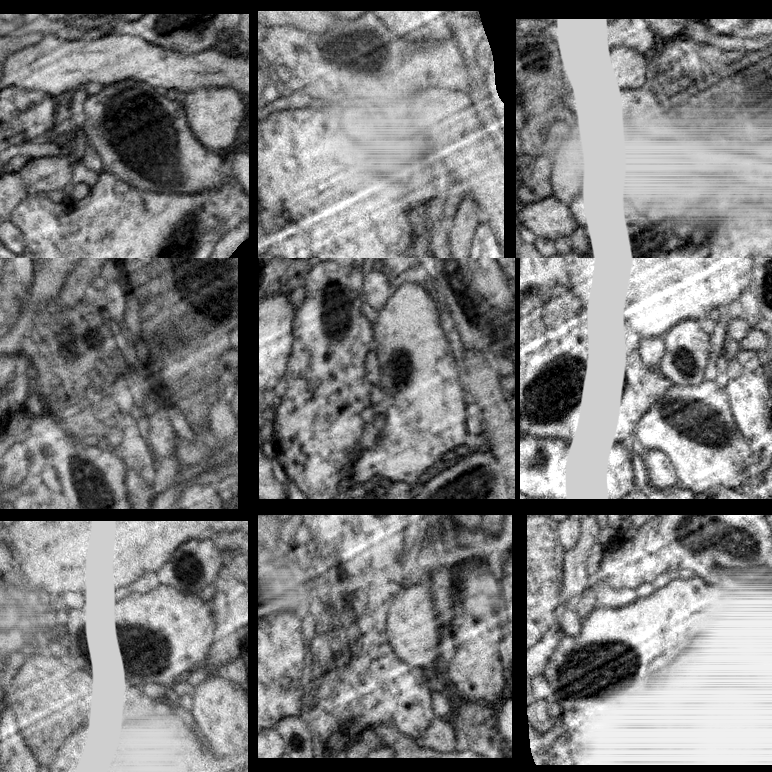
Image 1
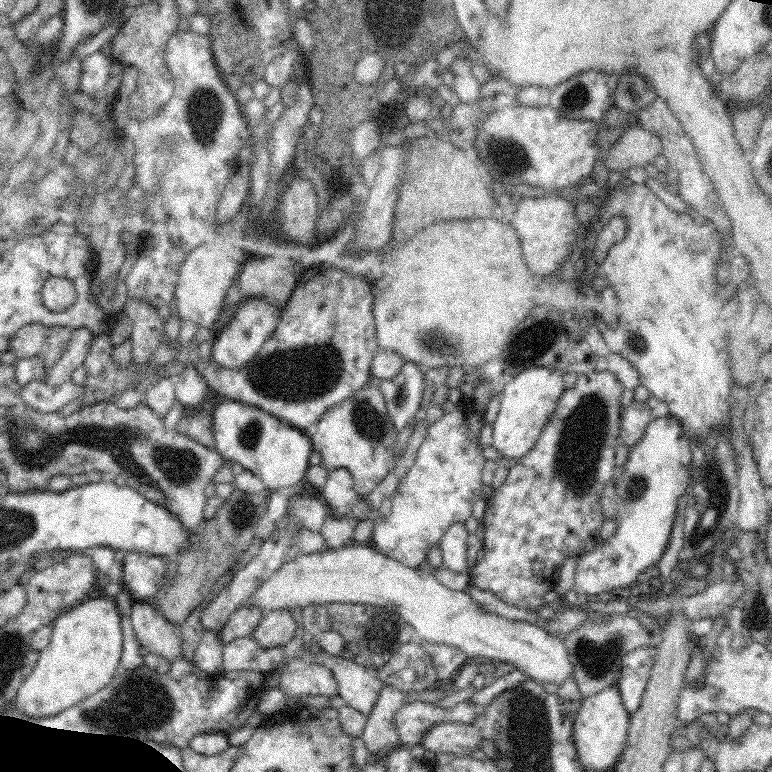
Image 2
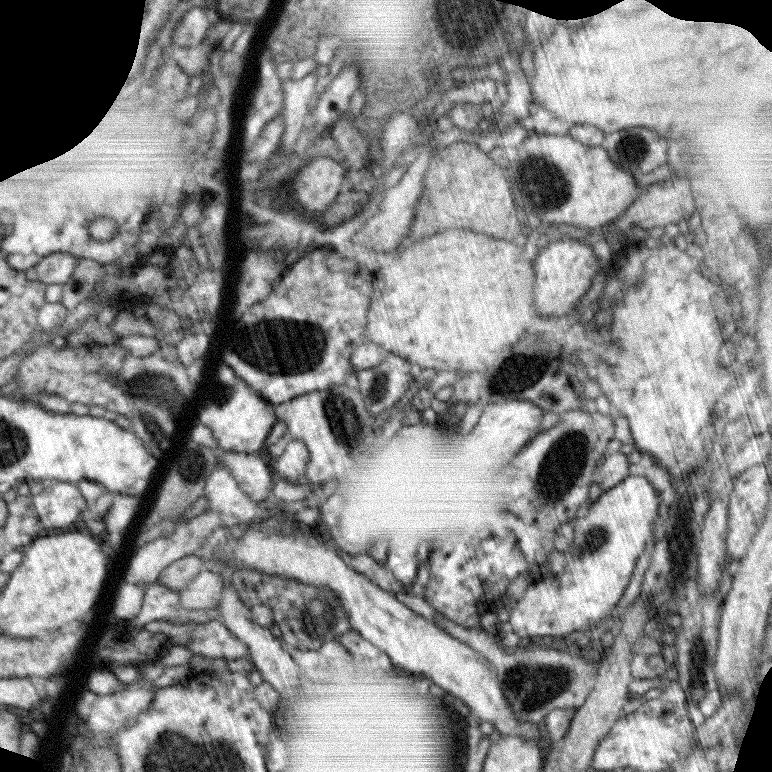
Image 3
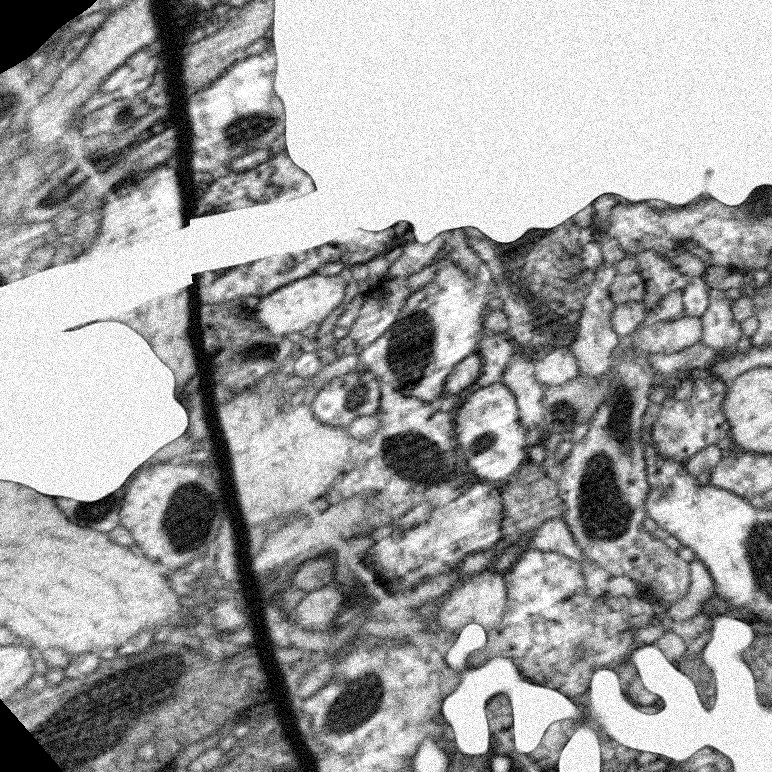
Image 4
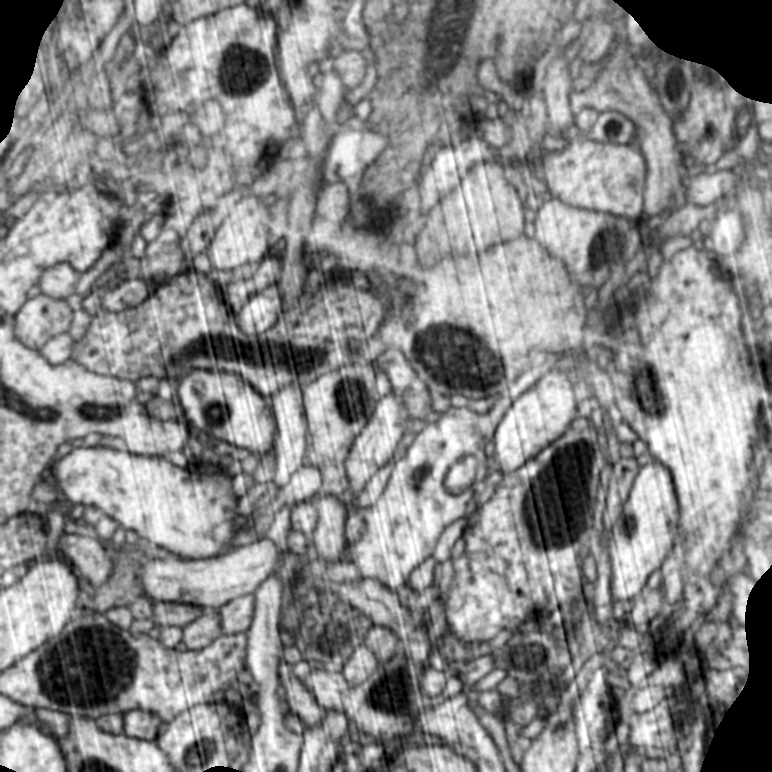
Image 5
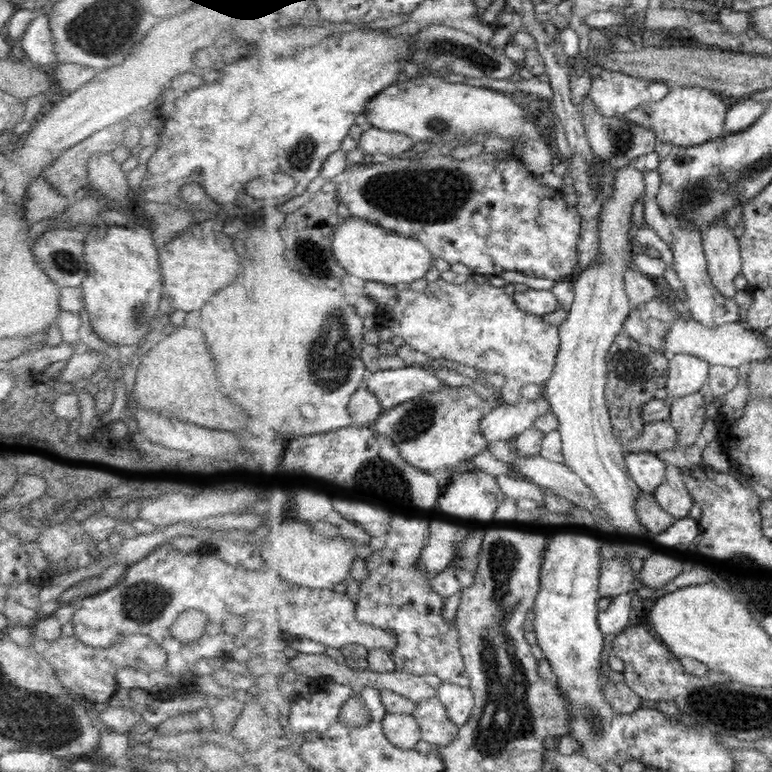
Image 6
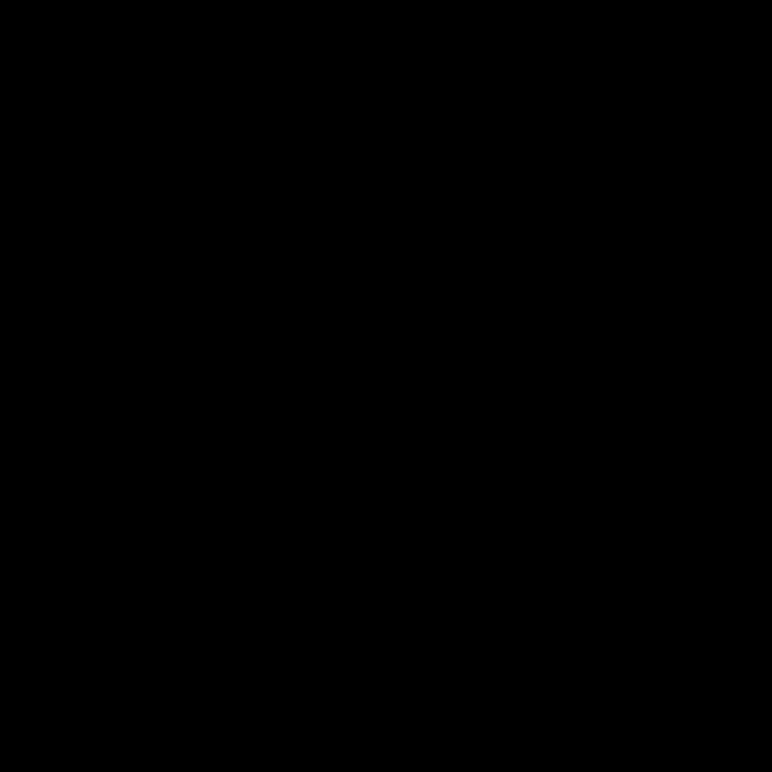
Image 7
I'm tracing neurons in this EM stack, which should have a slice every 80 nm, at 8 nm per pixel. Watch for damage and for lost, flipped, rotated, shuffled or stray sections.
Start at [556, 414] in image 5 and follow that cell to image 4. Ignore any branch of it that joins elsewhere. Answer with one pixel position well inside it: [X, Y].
[295, 306]

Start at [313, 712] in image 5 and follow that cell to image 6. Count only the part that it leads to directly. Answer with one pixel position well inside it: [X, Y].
[689, 413]

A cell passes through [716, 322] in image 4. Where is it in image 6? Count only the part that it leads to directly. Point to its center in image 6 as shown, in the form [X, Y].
[666, 565]

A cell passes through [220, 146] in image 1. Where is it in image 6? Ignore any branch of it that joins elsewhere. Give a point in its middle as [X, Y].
[687, 117]

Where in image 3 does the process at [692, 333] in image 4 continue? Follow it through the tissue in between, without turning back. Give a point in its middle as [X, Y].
[141, 570]

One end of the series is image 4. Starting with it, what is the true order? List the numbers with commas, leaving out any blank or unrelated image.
4, 1, 3, 2, 6, 5

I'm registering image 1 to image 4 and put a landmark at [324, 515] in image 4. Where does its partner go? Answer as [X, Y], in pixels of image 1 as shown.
[551, 281]

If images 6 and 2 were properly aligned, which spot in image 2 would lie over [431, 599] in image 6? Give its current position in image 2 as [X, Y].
[152, 388]

